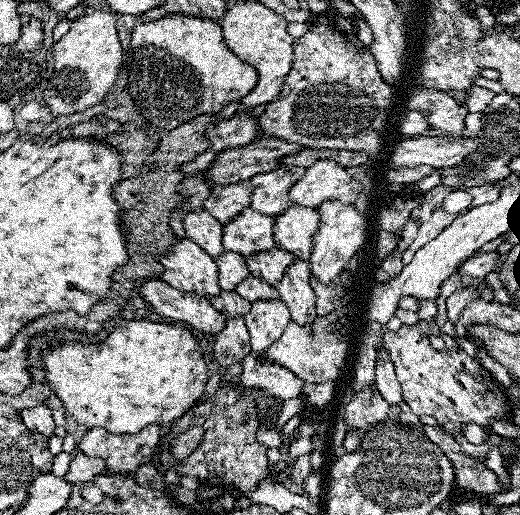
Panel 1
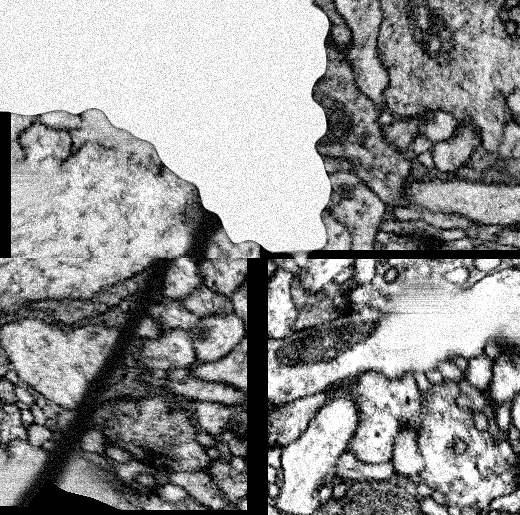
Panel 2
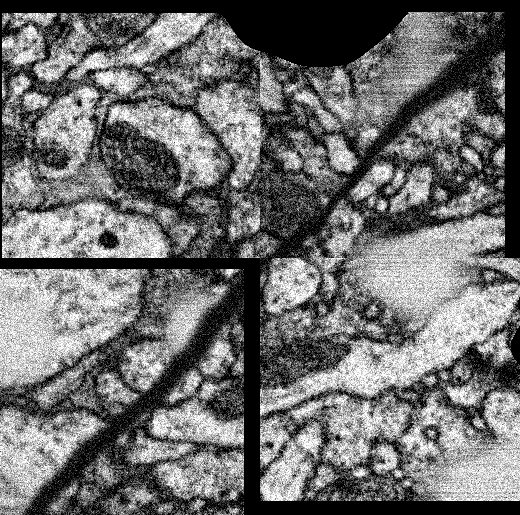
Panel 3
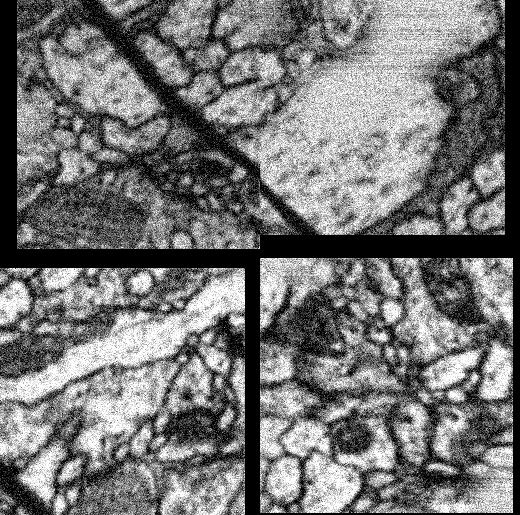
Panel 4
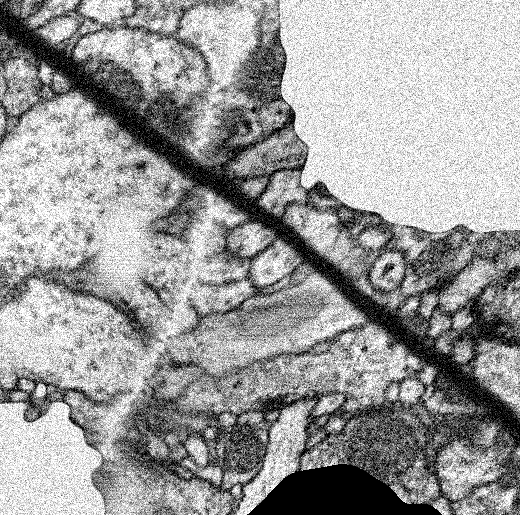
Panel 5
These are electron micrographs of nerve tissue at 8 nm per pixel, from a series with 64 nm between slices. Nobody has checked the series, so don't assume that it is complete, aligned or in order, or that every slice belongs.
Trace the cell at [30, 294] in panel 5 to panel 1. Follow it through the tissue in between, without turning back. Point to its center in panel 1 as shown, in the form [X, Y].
[145, 375]

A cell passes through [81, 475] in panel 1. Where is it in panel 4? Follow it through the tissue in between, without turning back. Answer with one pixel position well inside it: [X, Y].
[107, 156]

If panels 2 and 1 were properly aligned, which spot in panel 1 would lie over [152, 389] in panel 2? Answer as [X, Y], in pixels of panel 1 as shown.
[221, 392]

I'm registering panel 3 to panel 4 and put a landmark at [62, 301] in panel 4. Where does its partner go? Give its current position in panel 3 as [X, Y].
[289, 323]

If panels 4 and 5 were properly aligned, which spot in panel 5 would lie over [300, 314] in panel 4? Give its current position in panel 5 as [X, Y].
[279, 60]

